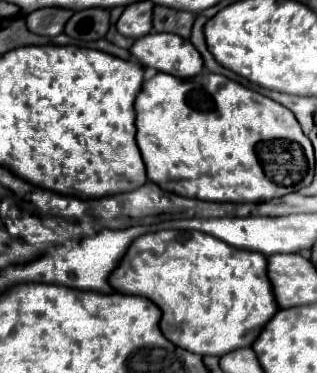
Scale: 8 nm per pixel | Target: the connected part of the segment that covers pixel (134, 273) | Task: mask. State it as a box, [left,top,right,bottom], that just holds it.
[110,231,278,357]

